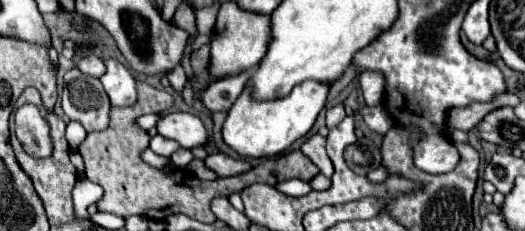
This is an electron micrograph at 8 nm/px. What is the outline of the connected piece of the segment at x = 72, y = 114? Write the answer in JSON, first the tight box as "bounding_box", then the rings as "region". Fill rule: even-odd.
{"bounding_box":[61,68,109,132],"region":[[[79,68],[65,74],[61,106],[65,116],[81,122],[87,132],[105,130],[109,126],[109,96],[105,94],[99,78],[85,76]]]}

